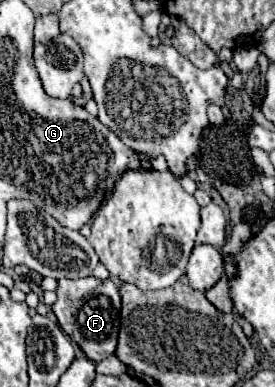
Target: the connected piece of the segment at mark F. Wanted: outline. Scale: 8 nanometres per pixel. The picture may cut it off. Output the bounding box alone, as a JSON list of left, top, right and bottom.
[52,276,120,362]

